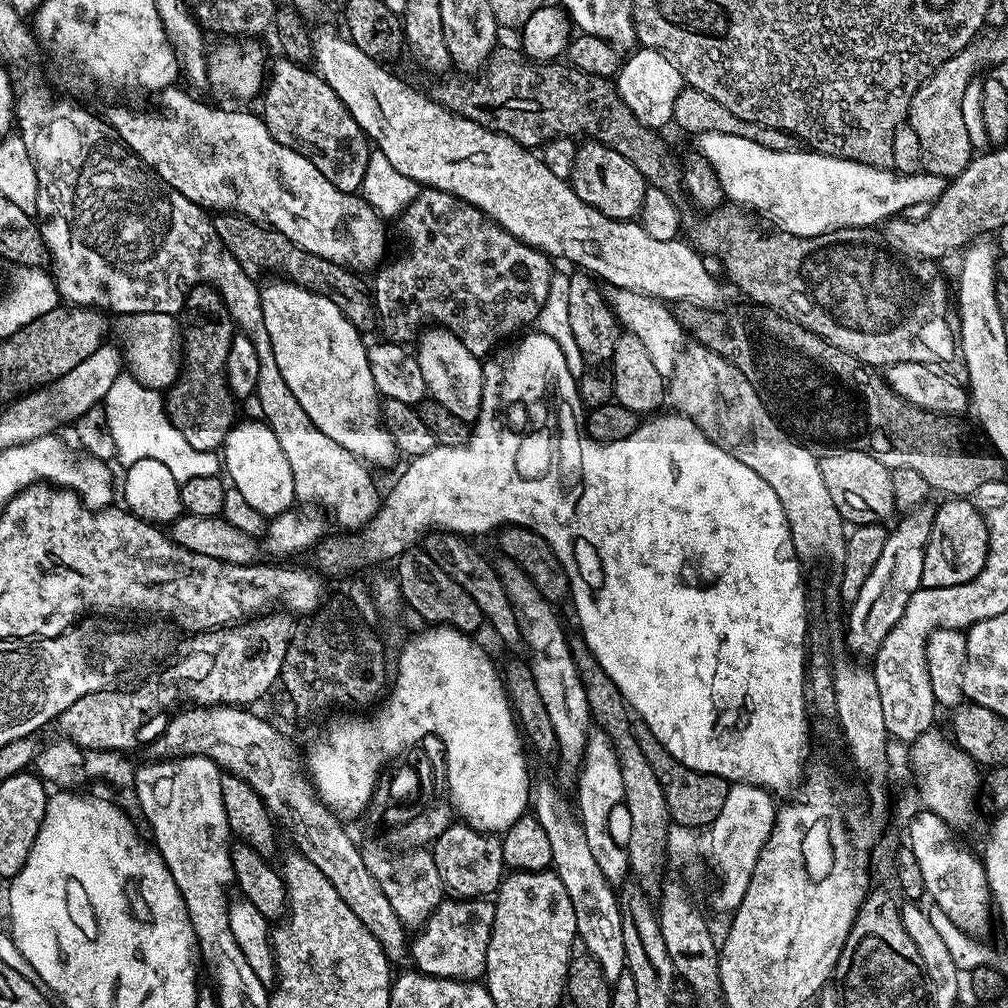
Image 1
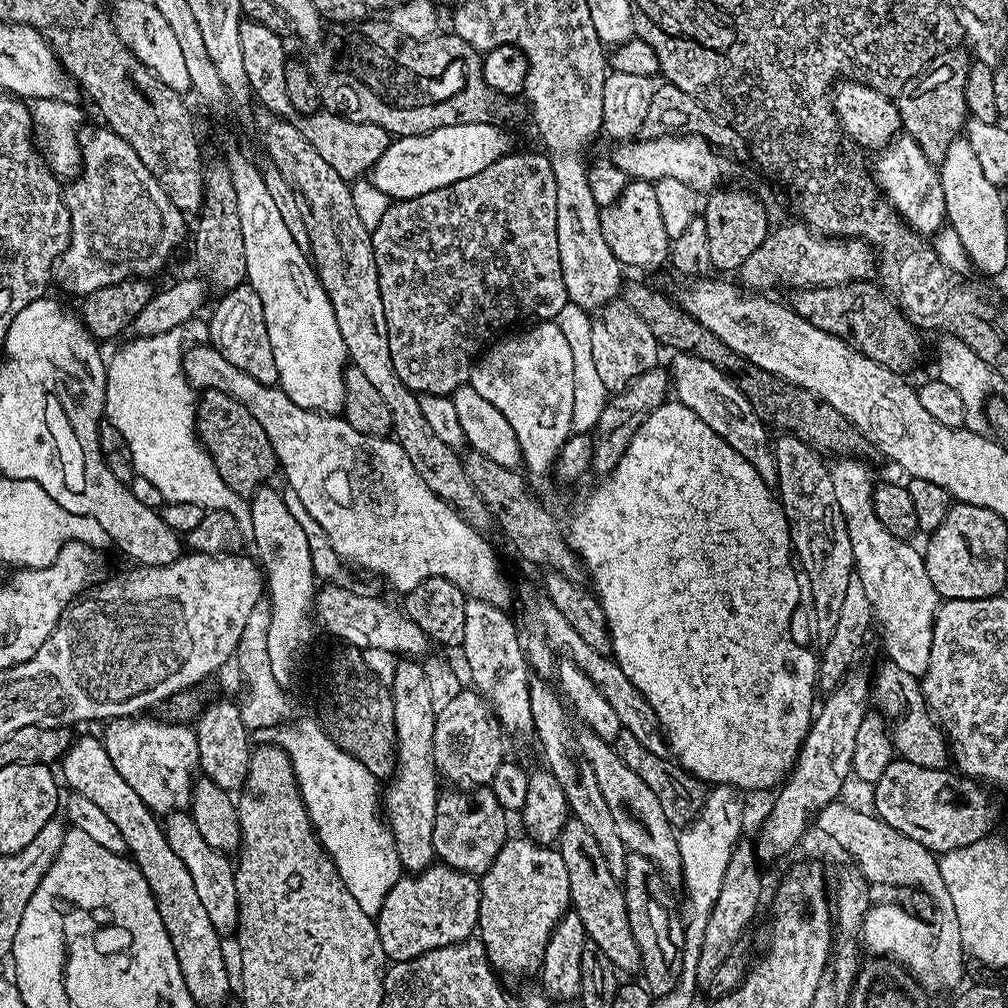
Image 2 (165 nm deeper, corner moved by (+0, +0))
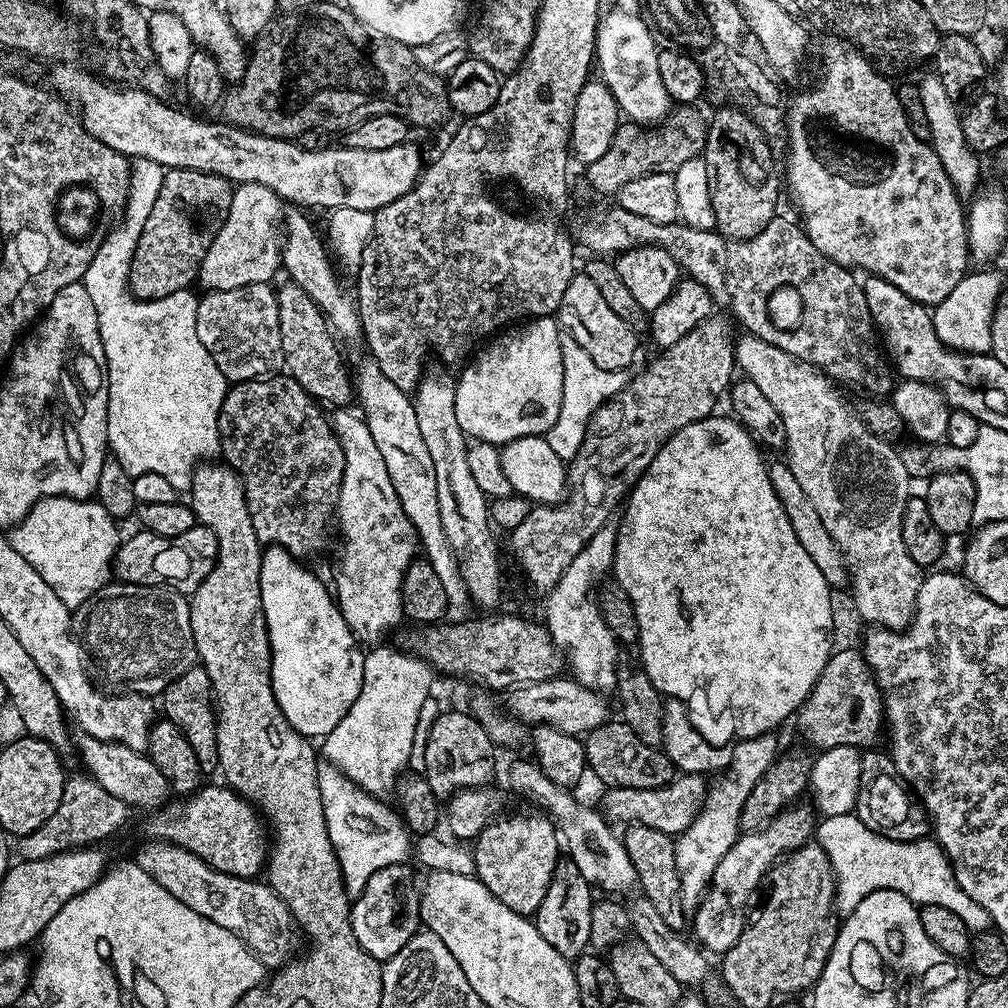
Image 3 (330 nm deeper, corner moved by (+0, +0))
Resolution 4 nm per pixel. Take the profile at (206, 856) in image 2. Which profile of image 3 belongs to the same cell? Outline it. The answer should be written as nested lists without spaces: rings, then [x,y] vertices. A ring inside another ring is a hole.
[[[80,734],[77,737],[77,740],[76,737],[74,740],[74,748],[76,744],[77,750],[80,751],[81,762],[88,767],[85,768],[87,775],[96,780],[98,786],[102,786],[108,794],[120,798],[133,809],[156,807],[159,809],[169,799],[167,796],[170,796],[170,789],[167,779],[162,776],[149,755],[135,752],[121,744],[105,744],[93,736]]]

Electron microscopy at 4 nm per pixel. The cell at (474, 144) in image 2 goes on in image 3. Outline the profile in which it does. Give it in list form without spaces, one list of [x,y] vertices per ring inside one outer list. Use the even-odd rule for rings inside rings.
[[[57,63],[52,72],[51,87],[65,101],[71,102],[78,109],[78,115],[84,122],[84,128],[90,135],[98,138],[115,152],[129,158],[139,158],[158,162],[165,170],[169,168],[189,168],[214,172],[237,184],[265,184],[276,191],[281,201],[291,202],[301,209],[308,208],[345,208],[346,210],[366,210],[379,212],[390,202],[402,198],[422,175],[420,152],[405,142],[398,146],[390,146],[390,150],[358,150],[347,146],[331,146],[322,150],[306,150],[292,140],[279,140],[273,136],[259,136],[257,132],[249,132],[247,128],[237,128],[234,124],[219,122],[211,124],[208,120],[199,120],[180,108],[171,108],[167,99],[151,96],[141,88],[117,86],[97,78],[91,71],[79,72],[79,67]]]

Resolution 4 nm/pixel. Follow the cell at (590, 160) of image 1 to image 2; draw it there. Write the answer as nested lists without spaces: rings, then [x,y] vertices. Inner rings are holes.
[[[632,178],[627,181],[616,203],[605,207],[600,214],[602,222],[602,238],[606,238],[606,246],[620,260],[621,265],[632,268],[656,268],[660,263],[667,261],[670,256],[670,241],[666,234],[666,226],[662,226],[662,213],[658,207],[658,194],[655,183]]]

